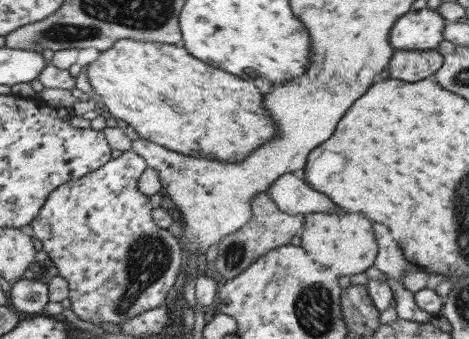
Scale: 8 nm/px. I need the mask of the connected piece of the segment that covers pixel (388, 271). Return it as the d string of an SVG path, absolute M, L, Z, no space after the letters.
M379 227L379 239L376 243L378 252L376 253L373 265L383 274L387 275L395 281L400 281L401 273L411 267L413 263L409 263L408 259L400 253L400 248L391 241L389 231L385 227Z

